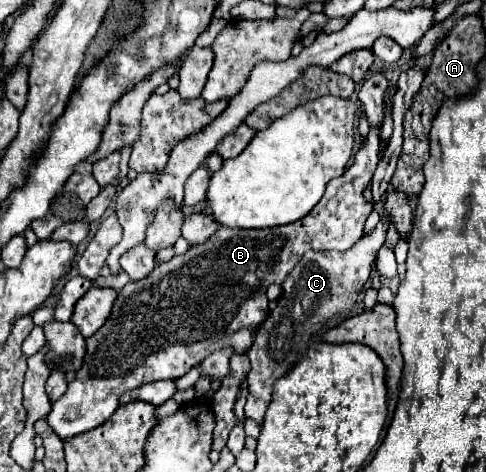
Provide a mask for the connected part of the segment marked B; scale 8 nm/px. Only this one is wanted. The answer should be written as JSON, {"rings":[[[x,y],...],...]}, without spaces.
{"rings":[[[371,128],[367,142],[355,154],[353,164],[345,170],[343,176],[327,184],[325,196],[321,202],[303,218],[287,226],[267,228],[267,230],[241,230],[241,228],[219,228],[207,242],[191,246],[185,254],[173,256],[169,262],[157,264],[151,276],[143,280],[129,282],[119,290],[113,312],[99,332],[89,336],[87,350],[83,356],[83,366],[75,374],[75,380],[69,382],[67,392],[53,404],[47,422],[61,440],[89,432],[111,418],[119,406],[121,394],[127,390],[139,388],[141,384],[181,378],[189,368],[199,366],[205,356],[221,348],[233,348],[239,354],[245,354],[253,344],[253,330],[267,318],[267,286],[281,284],[289,276],[291,268],[301,260],[305,250],[349,250],[361,236],[367,216],[373,210],[373,204],[363,198],[363,190],[369,186],[375,166],[379,162],[379,136],[377,128]]]}

